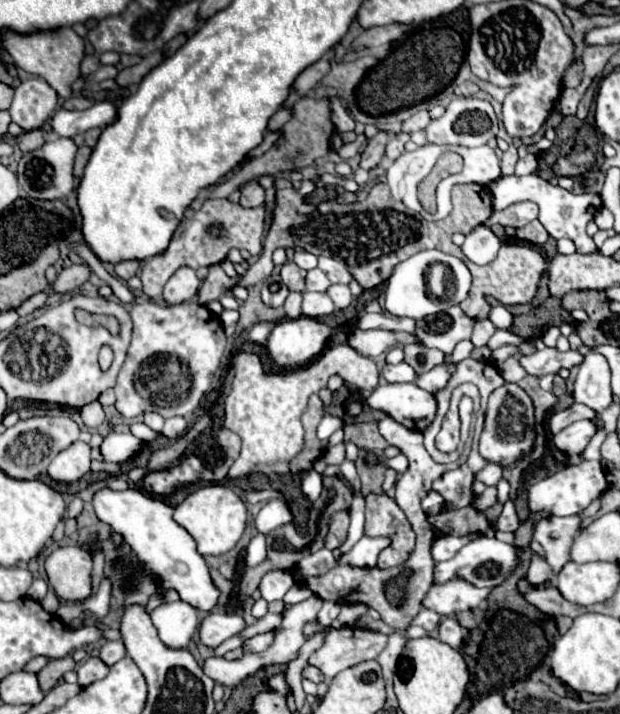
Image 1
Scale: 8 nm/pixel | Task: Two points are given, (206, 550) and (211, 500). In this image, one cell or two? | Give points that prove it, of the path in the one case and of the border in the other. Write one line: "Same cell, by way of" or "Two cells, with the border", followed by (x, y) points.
Same cell, by way of (211, 525)

